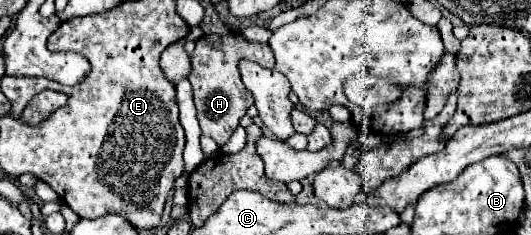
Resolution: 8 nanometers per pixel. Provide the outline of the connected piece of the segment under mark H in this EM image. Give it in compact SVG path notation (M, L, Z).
M203 35L195 43L195 53L191 57L193 71L189 81L193 85L193 97L197 107L197 119L201 125L201 133L211 137L219 147L229 141L233 131L239 125L239 119L245 115L247 107L253 103L251 93L245 89L239 75L239 61L251 59L263 67L273 67L275 57L269 45L259 45L245 41L239 35Z

